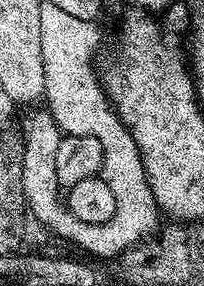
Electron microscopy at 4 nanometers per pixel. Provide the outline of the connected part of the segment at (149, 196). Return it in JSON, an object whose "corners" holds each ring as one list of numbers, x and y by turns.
{"corners":[[49,111,35,113,27,121,27,130,22,130,23,143,23,200,30,216,35,217,51,233,56,233,63,241,92,253,95,257,118,258,119,254,140,244,151,232,161,225,161,210,153,199,153,191,147,182,143,170,143,160,138,151,132,152,129,163,125,163,125,175,117,183,115,198,117,211,109,223,85,223,72,215,67,208,61,190,57,183,57,143,60,139,59,128]]}

